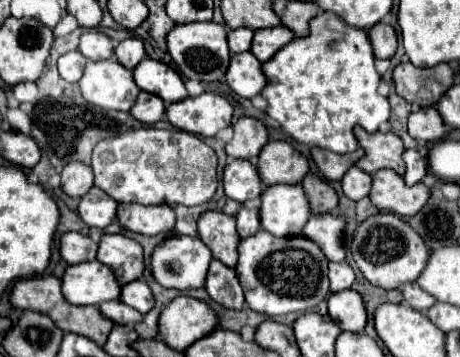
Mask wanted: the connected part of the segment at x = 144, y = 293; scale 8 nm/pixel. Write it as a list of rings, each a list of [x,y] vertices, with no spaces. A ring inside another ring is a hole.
[[[134,280],[134,282],[126,284],[126,286],[122,286],[120,300],[124,304],[136,308],[140,314],[146,314],[154,306],[154,296],[152,296],[148,284],[142,282],[142,280]]]

